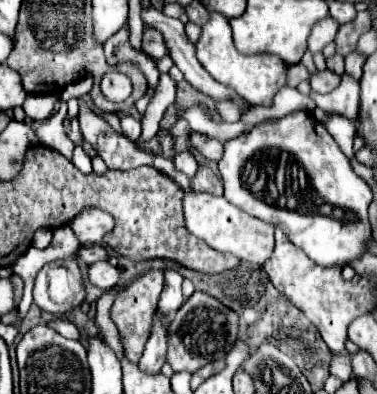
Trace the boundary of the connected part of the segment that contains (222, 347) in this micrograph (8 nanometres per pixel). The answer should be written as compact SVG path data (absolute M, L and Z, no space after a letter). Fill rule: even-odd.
M194 292L178 310L170 324L170 338L168 338L168 362L172 364L174 372L188 370L196 372L208 362L224 358L238 340L238 322L240 316L226 308L220 300L206 292Z

